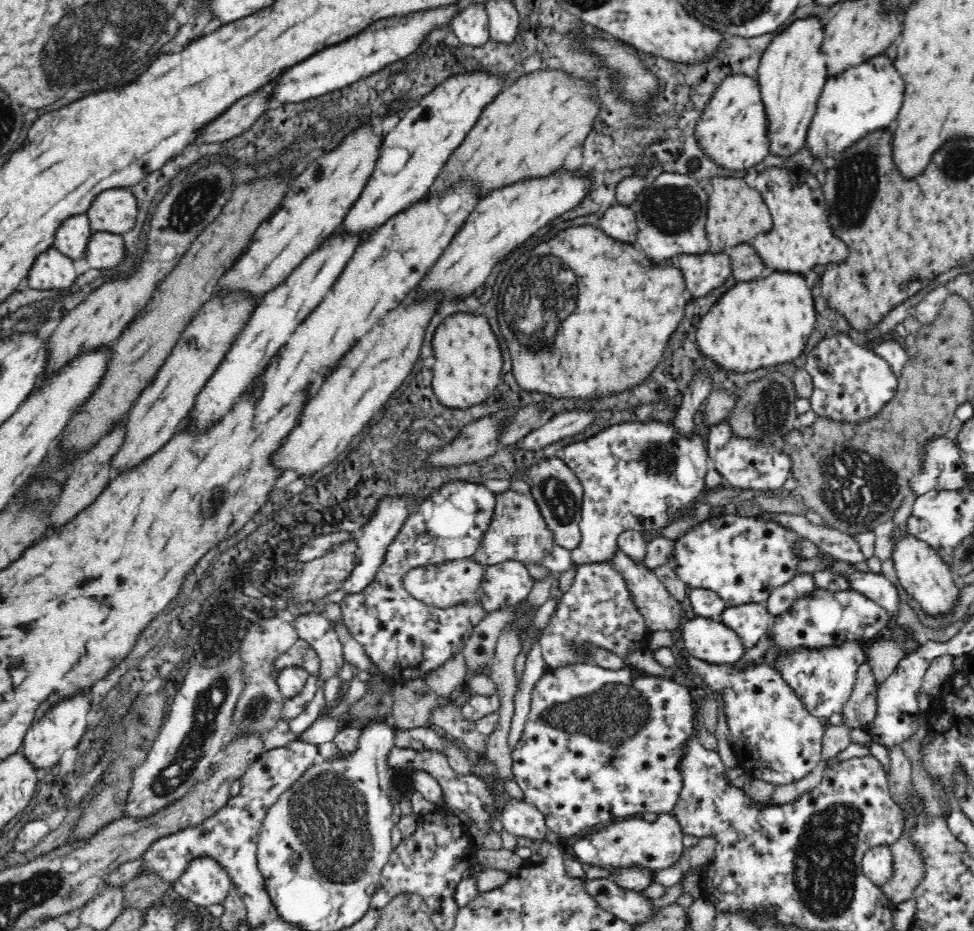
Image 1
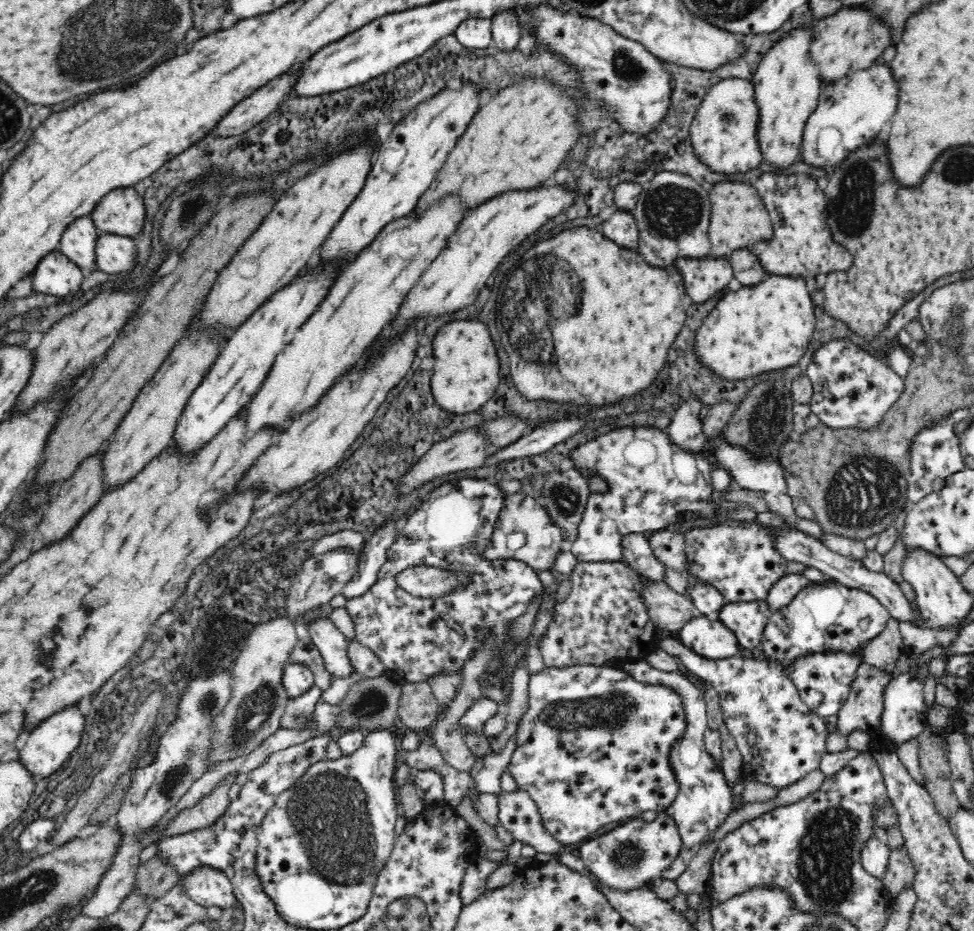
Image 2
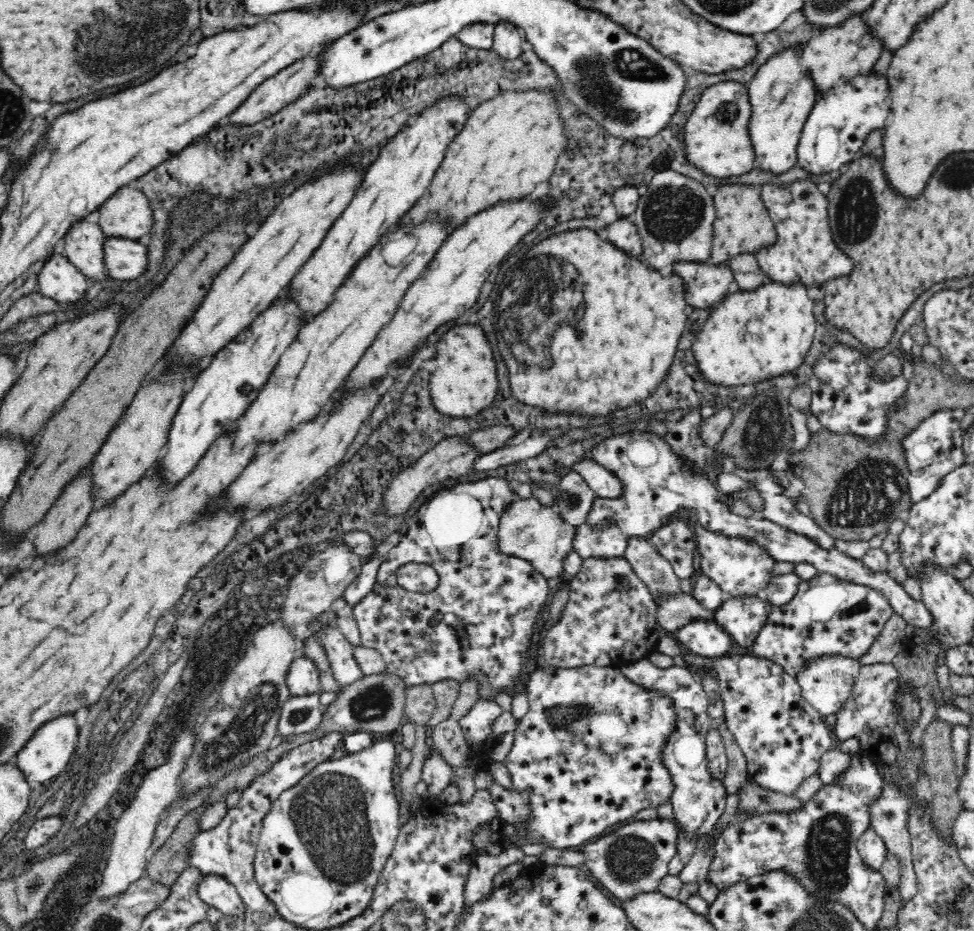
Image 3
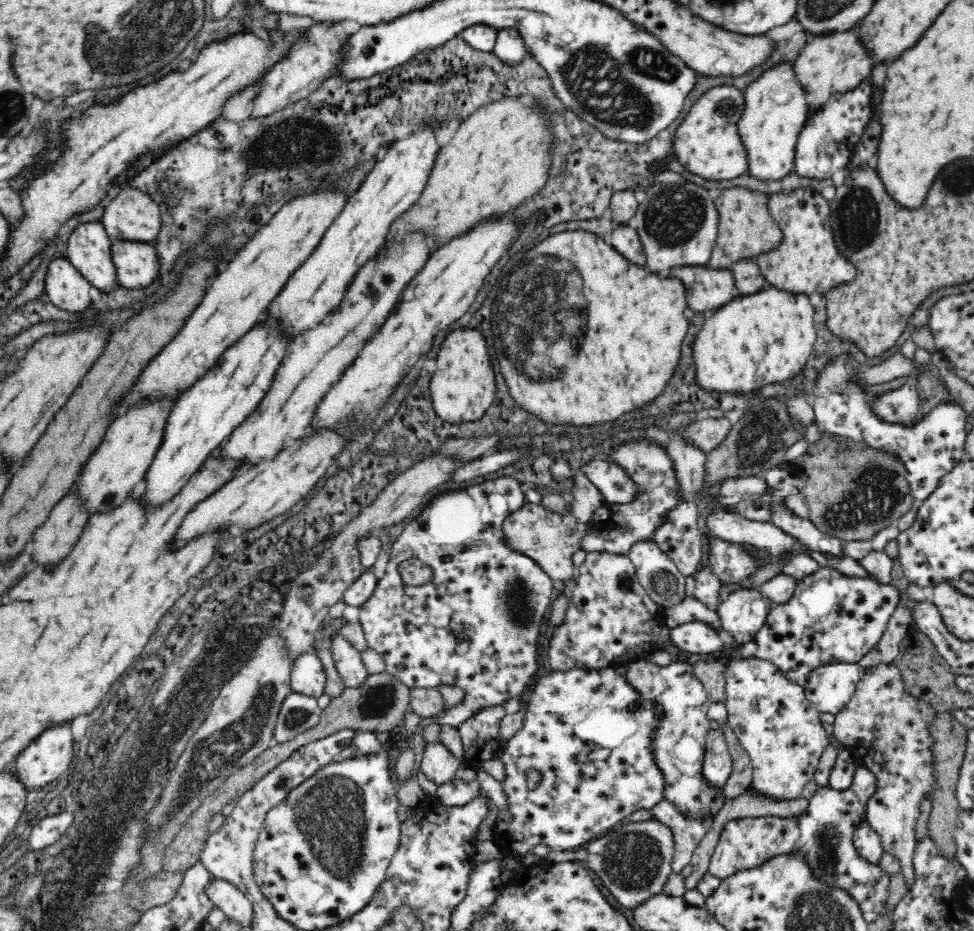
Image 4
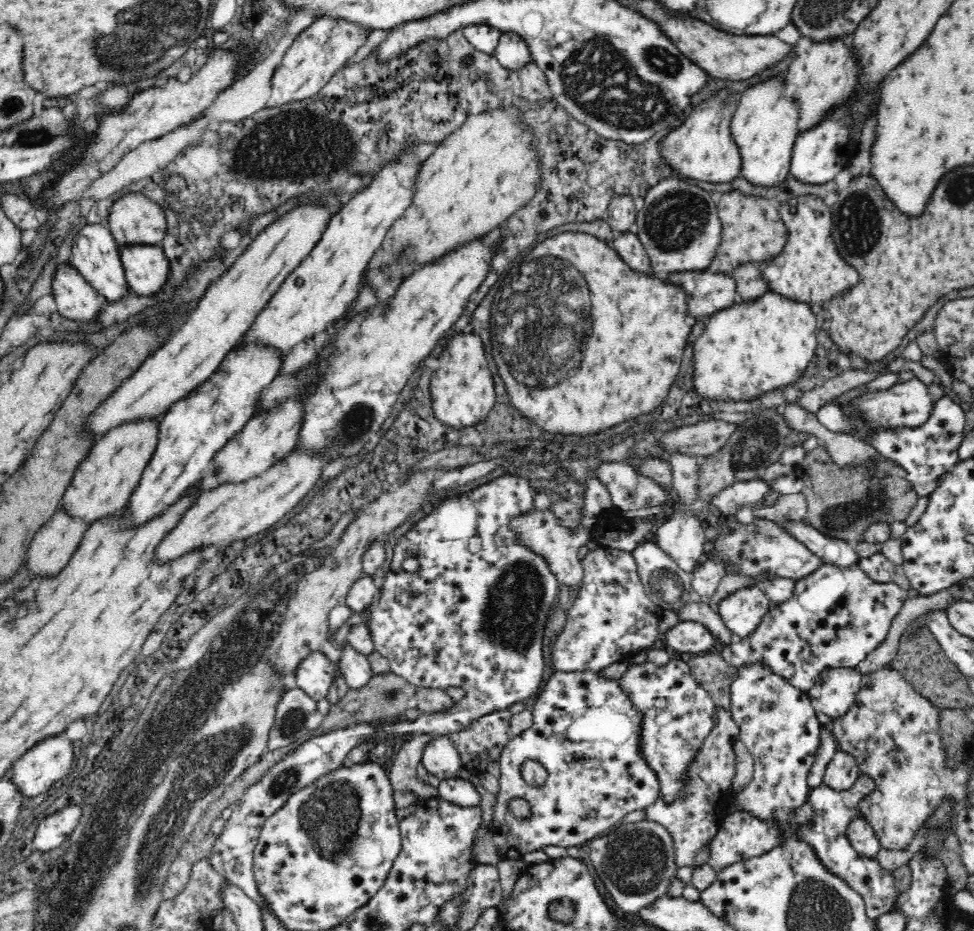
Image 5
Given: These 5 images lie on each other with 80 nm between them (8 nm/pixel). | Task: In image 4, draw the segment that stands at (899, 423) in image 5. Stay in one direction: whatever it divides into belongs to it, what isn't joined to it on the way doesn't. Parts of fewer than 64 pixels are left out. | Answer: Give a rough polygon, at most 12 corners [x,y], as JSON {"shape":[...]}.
{"shape":[[914,380],[877,398],[872,410],[887,424],[920,416]]}

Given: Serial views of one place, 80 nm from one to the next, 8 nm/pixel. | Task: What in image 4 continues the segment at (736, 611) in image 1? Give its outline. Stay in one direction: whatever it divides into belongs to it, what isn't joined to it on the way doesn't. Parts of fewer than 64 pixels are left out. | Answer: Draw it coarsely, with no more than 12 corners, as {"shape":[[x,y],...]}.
{"shape":[[759,588],[732,591],[716,607],[721,629],[751,643],[774,604]]}

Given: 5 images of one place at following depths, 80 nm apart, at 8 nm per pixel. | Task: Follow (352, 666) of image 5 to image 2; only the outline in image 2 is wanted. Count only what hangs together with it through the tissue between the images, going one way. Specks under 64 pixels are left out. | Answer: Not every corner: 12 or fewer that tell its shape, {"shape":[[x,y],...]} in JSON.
{"shape":[[323,617],[305,623],[333,678],[346,678],[348,639]]}

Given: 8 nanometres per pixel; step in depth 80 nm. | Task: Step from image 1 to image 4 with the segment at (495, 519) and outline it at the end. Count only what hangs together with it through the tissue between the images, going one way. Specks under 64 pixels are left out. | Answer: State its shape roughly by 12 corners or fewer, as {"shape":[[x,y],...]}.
{"shape":[[526,502],[504,518],[508,549],[570,584],[586,523]]}

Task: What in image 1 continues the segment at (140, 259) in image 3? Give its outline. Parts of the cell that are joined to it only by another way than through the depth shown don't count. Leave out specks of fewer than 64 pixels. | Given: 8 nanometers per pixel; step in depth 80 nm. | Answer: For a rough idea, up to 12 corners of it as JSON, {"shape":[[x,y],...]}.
{"shape":[[93,231],[84,258],[93,269],[124,260],[122,235]]}

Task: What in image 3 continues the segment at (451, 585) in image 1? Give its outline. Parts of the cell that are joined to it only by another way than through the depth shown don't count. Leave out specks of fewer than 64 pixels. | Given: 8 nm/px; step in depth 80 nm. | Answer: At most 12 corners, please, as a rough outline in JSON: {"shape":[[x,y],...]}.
{"shape":[[411,562],[395,573],[399,586],[432,592],[440,575],[432,565]]}

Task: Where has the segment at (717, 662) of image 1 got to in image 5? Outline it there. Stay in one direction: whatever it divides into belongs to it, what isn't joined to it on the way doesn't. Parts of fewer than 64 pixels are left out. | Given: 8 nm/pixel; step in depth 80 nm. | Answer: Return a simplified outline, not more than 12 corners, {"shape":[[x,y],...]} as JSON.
{"shape":[[679,622],[666,643],[680,656],[704,655],[719,642],[700,622]]}

